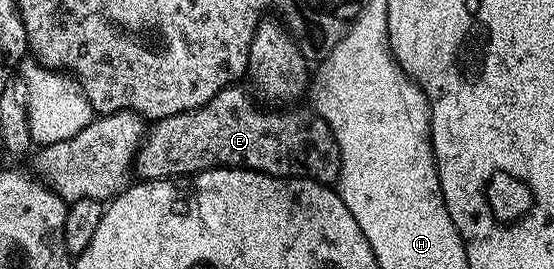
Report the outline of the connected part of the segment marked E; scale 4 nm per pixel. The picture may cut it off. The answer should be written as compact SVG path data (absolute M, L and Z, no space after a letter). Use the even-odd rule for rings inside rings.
M230 86L215 94L215 98L211 98L211 102L201 108L183 114L171 114L156 121L146 131L145 139L141 141L137 156L133 159L136 179L179 180L212 168L248 168L250 172L262 172L268 176L318 180L321 184L332 185L341 169L341 155L327 122L312 110L304 112L301 106L292 110L270 110L256 99L249 100L250 93L246 92L241 86Z

